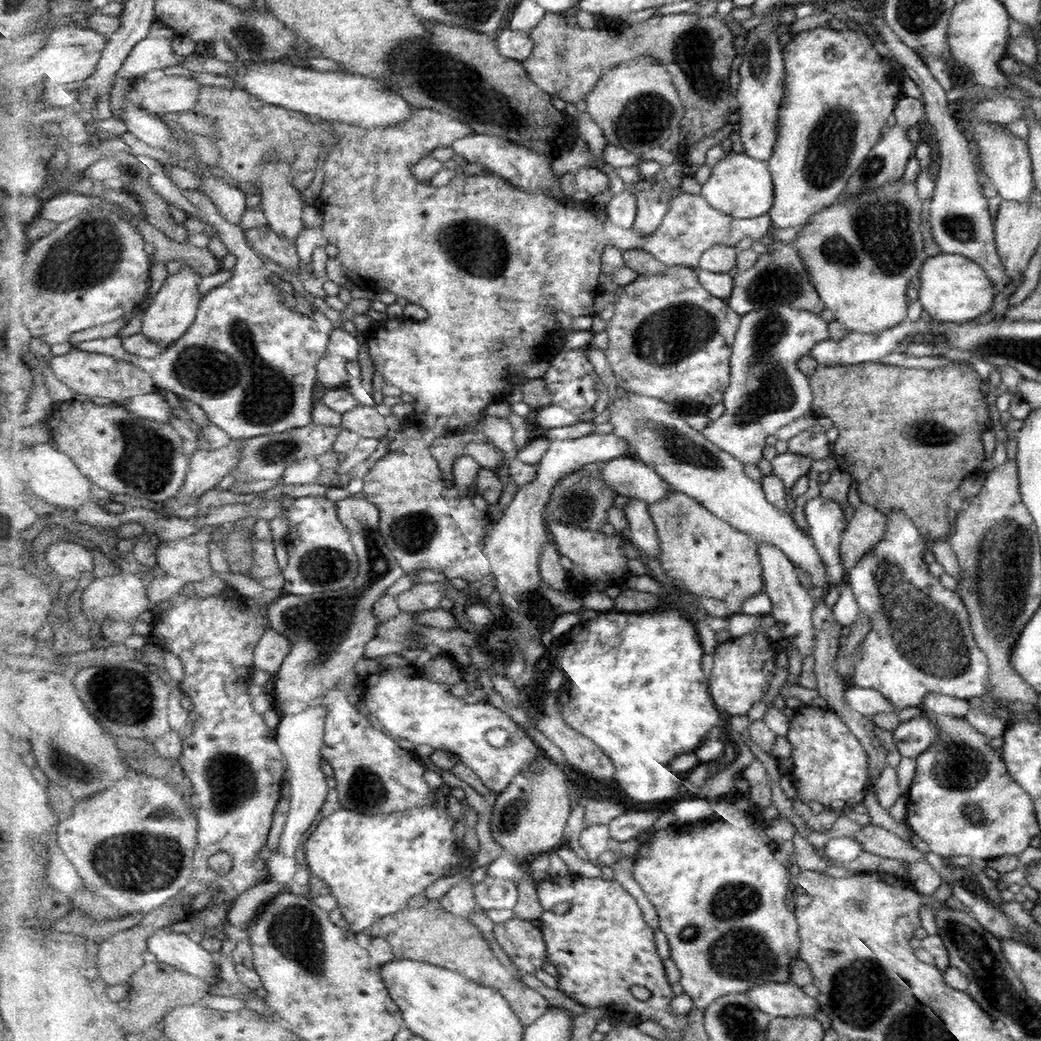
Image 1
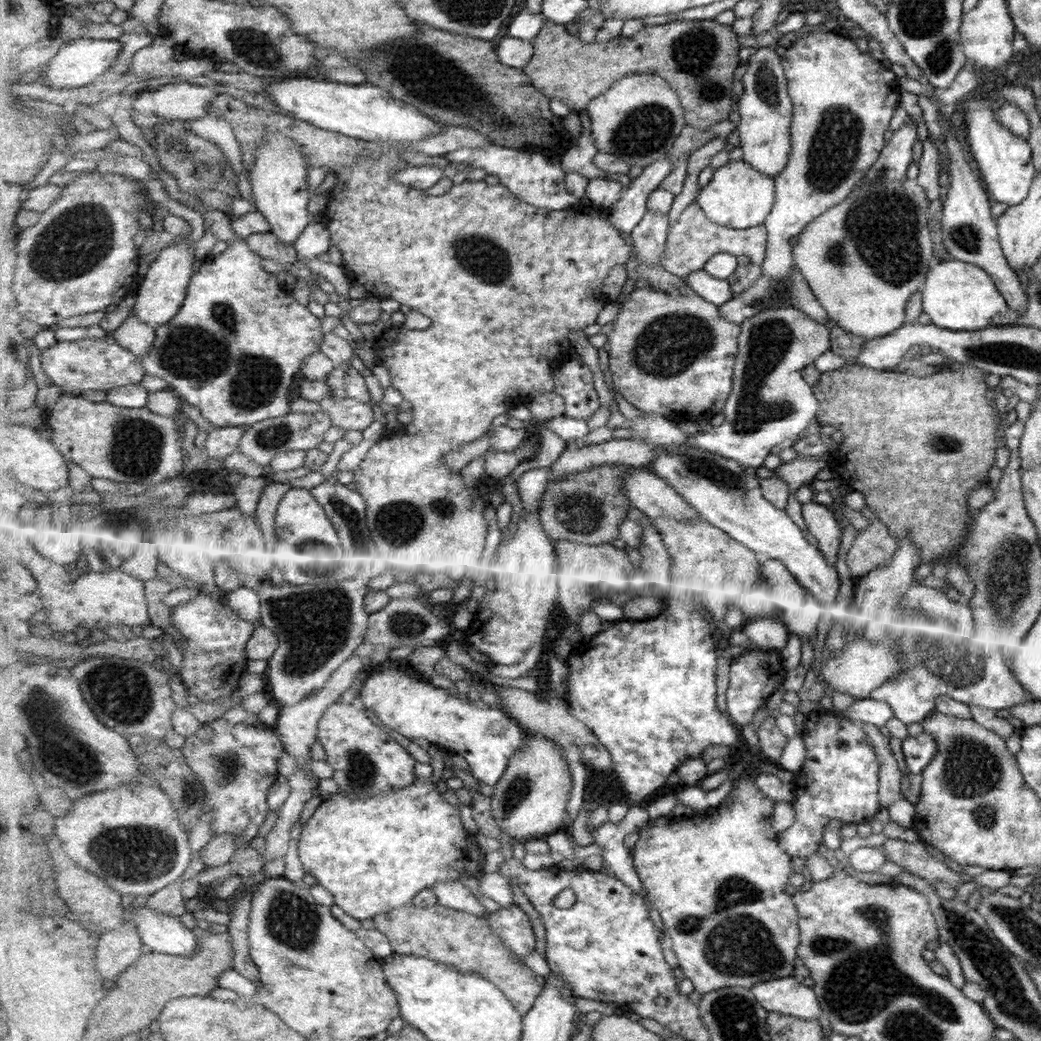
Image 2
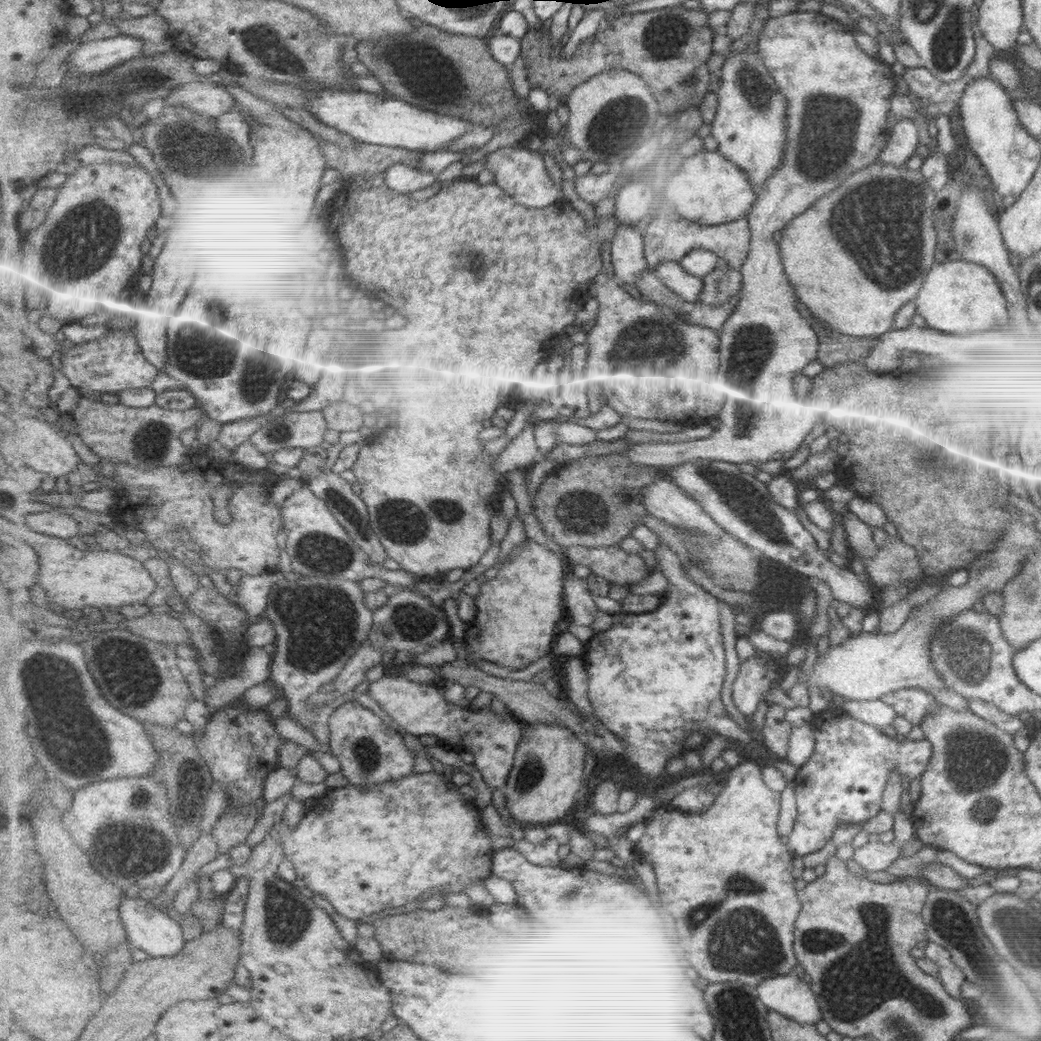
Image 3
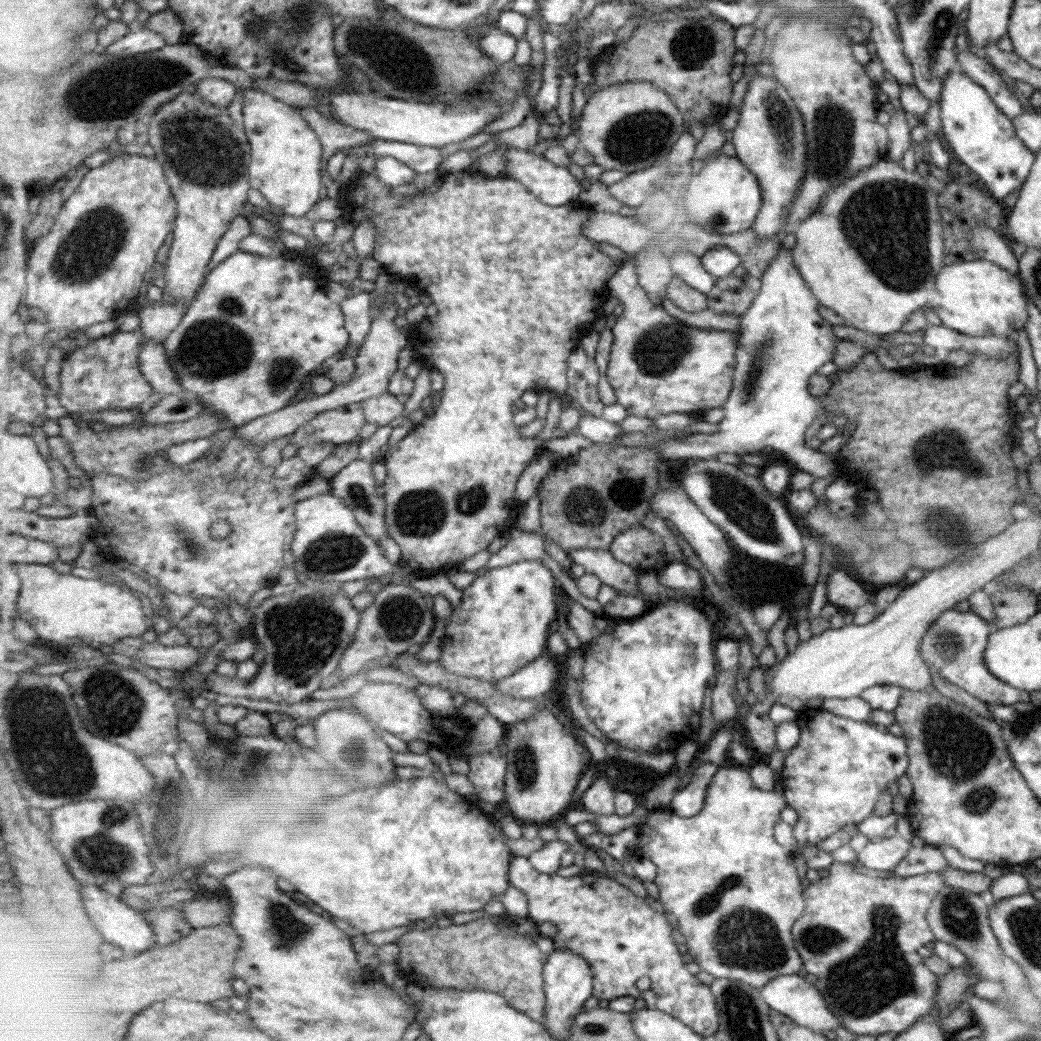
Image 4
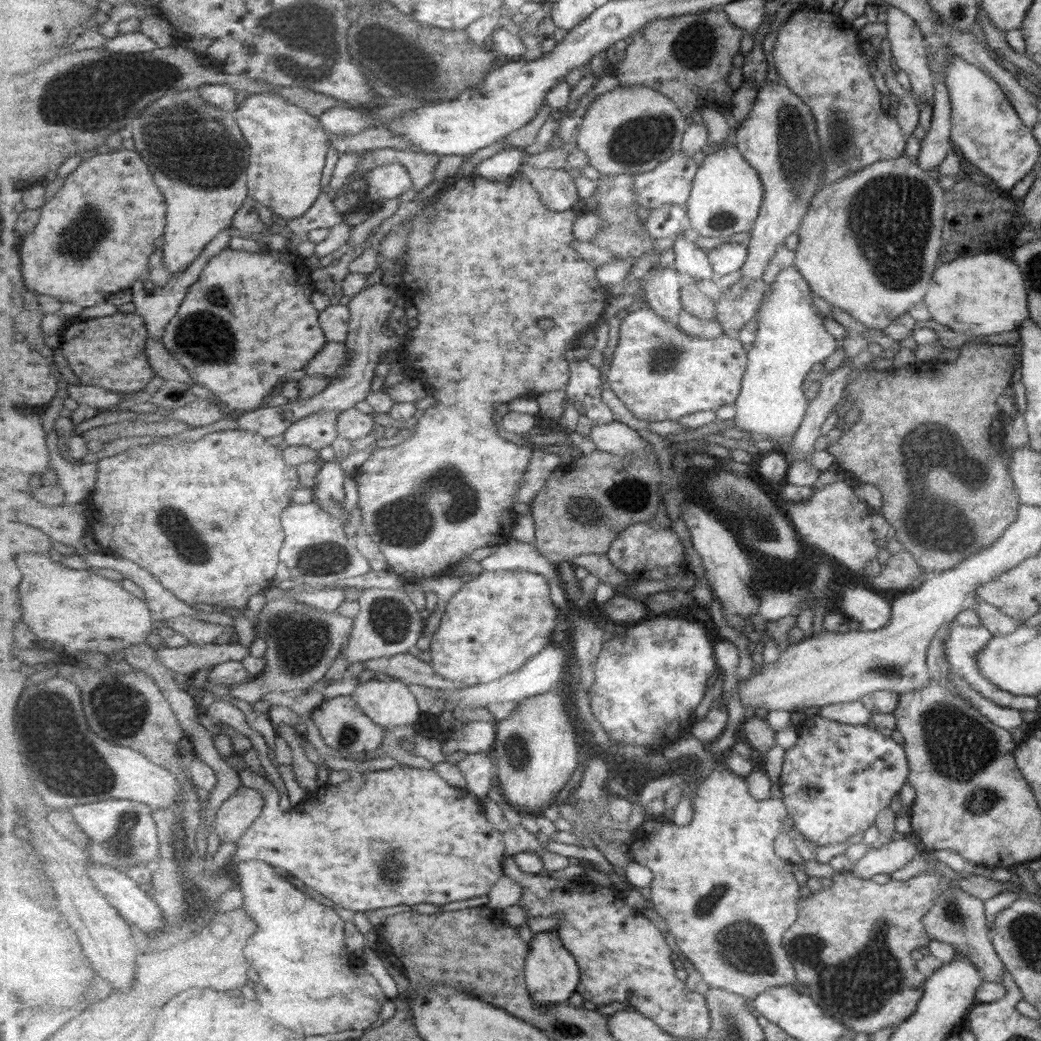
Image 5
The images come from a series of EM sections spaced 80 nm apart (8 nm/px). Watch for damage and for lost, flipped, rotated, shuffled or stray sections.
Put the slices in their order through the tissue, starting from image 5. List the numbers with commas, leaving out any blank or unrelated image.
5, 4, 3, 2, 1

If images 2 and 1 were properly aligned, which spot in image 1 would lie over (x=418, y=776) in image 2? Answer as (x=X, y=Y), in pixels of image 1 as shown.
(x=421, y=784)

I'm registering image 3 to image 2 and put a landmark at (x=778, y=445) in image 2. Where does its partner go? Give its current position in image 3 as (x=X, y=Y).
(x=781, y=451)

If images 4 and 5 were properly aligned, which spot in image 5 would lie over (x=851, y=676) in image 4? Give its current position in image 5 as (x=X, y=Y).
(x=856, y=681)

